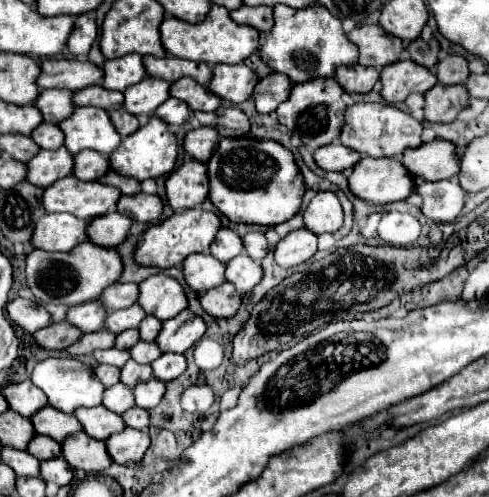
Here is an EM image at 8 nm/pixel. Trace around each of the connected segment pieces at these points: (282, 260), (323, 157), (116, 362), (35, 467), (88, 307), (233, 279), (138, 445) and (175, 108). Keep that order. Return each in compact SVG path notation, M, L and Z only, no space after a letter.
M301 228L281 238L273 250L273 256L281 268L293 268L307 262L315 252L317 252L317 236Z
M331 142L329 146L323 146L323 148L317 148L313 152L313 160L319 168L323 168L325 172L329 170L335 170L335 172L343 172L343 170L349 170L355 166L355 162L359 160L361 156L351 152L351 148L343 148L343 144L339 142Z
M117 348L99 350L99 352L93 352L93 356L99 364L109 364L109 366L117 366L117 368L123 368L123 364L131 358L127 350L117 350Z
M3 448L1 462L5 462L9 468L13 468L17 476L37 476L39 474L39 460L35 460L35 456L31 456L25 450Z
M87 302L79 306L71 306L67 312L67 322L75 328L79 328L83 334L97 332L103 328L103 320L107 318L107 312L99 308L99 302Z
M239 254L235 260L227 262L225 280L231 282L239 294L251 292L261 278L263 278L261 264L255 264L247 254Z
M125 428L123 432L111 434L105 440L107 454L117 464L141 462L141 458L145 454L145 450L149 448L149 444L151 444L149 434L145 434L141 430L131 430L131 428Z
M167 98L153 114L155 114L157 118L161 118L163 122L167 122L167 124L183 124L183 122L187 120L189 112L191 112L191 110L189 110L187 104L183 104L181 100Z

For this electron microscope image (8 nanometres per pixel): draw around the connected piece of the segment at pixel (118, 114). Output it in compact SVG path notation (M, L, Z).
M119 108L119 110L115 110L115 112L109 112L109 116L111 116L111 122L113 122L115 130L117 130L123 138L129 136L129 134L133 134L133 132L139 128L137 118L135 118L133 114L129 114L125 108Z

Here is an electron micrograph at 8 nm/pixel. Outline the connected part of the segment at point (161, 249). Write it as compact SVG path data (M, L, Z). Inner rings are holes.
M183 210L183 212L175 212L171 218L149 226L137 240L135 252L133 252L133 260L139 266L153 266L153 268L173 268L173 266L181 266L183 260L189 254L195 252L207 252L211 240L215 238L215 232L221 228L219 216L207 210Z

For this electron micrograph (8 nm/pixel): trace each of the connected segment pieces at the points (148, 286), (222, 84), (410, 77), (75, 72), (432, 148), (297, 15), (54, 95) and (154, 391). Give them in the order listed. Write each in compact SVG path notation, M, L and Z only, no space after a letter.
M149 276L139 284L137 304L159 320L169 320L187 308L187 298L181 284L169 276Z
M243 62L237 66L227 66L227 64L215 64L213 66L213 78L209 82L209 90L217 94L219 98L239 104L251 98L253 88L257 84L257 74L245 66Z
M399 60L381 70L381 96L387 104L405 102L413 92L427 92L437 84L435 74L415 64L413 60Z
M43 60L41 74L37 76L39 88L67 88L77 92L81 88L91 86L103 74L103 70L93 66L89 60Z
M433 140L417 148L407 148L401 156L401 164L413 178L421 178L427 182L449 180L459 174L455 144L447 140Z
M277 4L273 8L275 26L265 34L265 42L259 46L257 54L261 60L273 70L285 74L293 84L317 80L317 78L331 78L335 68L343 64L357 62L357 48L351 44L341 28L341 20L335 18L323 6L307 6L301 10Z
M41 90L41 94L35 98L35 108L41 112L43 122L59 124L63 118L71 116L73 104L71 104L71 92L51 92Z
M151 378L151 380L143 382L143 384L137 384L133 388L133 394L135 394L135 406L151 410L161 402L161 398L165 394L165 384Z

